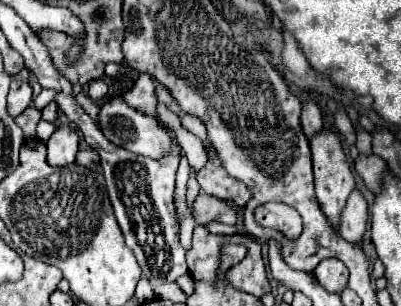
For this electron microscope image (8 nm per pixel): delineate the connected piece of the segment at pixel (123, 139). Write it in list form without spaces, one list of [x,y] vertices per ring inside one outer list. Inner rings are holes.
[[[114,95],[102,103],[100,113],[98,113],[98,129],[114,145],[124,147],[126,151],[132,151],[132,153],[138,153],[144,157],[152,157],[152,159],[160,159],[168,151],[168,147],[172,145],[168,129],[162,129],[152,117],[126,105],[126,101],[122,101],[120,95]]]

